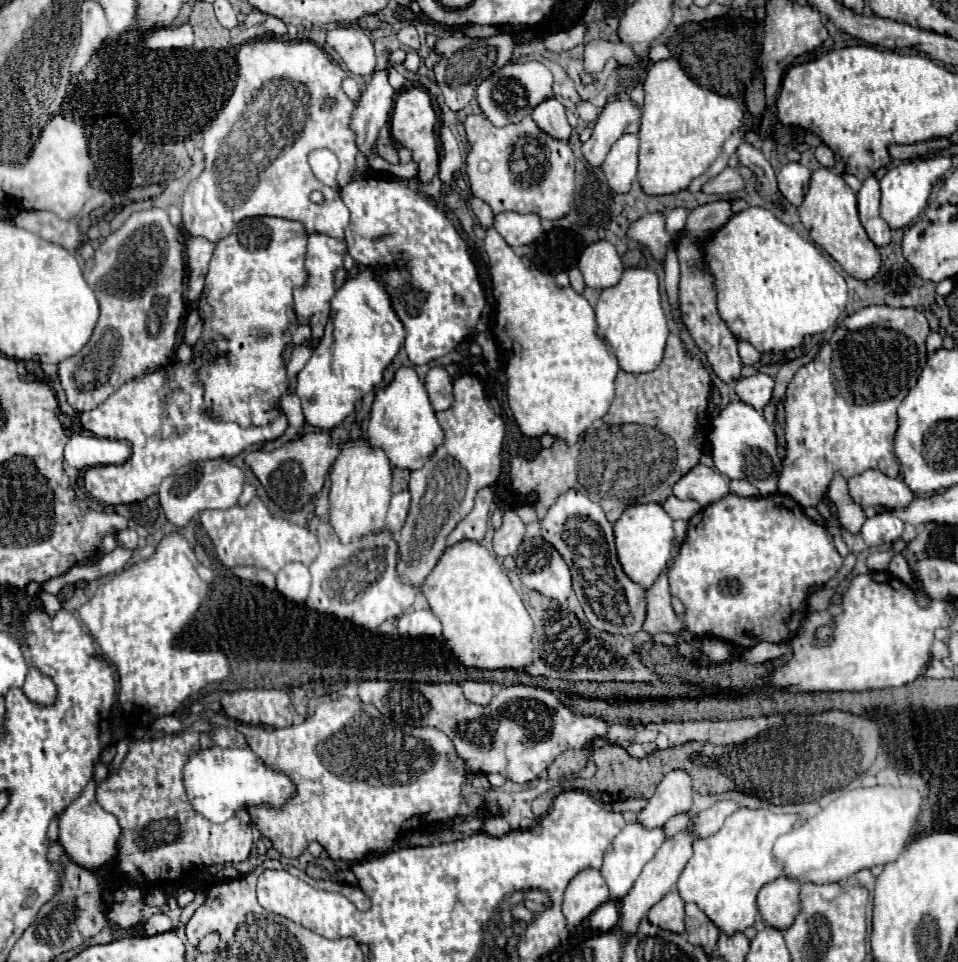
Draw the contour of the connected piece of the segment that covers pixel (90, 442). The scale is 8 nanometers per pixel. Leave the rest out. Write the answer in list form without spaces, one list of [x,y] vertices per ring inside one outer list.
[[[90,433],[72,435],[64,447],[64,459],[74,469],[92,465],[118,463],[118,451],[131,451],[130,445],[118,439],[102,439]]]

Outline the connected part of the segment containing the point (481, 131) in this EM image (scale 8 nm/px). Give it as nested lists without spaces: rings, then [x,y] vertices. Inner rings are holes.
[[[468,115],[466,123],[466,135],[470,141],[470,153],[466,159],[466,173],[470,179],[470,189],[474,197],[484,199],[494,215],[502,211],[516,211],[516,213],[538,213],[538,215],[550,215],[542,219],[560,219],[570,211],[572,193],[574,193],[574,155],[566,141],[558,141],[544,131],[538,129],[538,125],[524,117],[518,125],[506,125],[502,129],[494,127],[484,115]]]

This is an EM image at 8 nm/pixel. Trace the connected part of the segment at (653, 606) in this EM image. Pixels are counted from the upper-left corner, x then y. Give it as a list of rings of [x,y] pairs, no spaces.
[[[666,571],[658,577],[652,589],[646,591],[648,599],[648,617],[644,623],[644,631],[648,633],[682,633],[686,629],[684,621],[674,613],[670,605],[670,591],[668,591],[668,577]]]

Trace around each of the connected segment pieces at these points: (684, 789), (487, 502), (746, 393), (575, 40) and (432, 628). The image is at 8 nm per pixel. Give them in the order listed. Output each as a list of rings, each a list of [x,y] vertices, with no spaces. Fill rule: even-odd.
[[[686,771],[668,773],[658,785],[656,793],[648,799],[648,805],[638,813],[636,823],[648,829],[662,827],[670,817],[690,809],[692,793],[690,775]]]
[[[484,487],[476,495],[476,505],[474,509],[456,525],[456,529],[448,537],[448,545],[456,545],[458,541],[472,539],[472,541],[482,541],[488,529],[488,513],[492,505],[492,491],[490,487]]]
[[[764,373],[736,381],[738,397],[744,403],[752,405],[756,411],[762,411],[764,405],[770,401],[772,389],[774,389],[774,379],[770,375],[764,375]]]
[[[576,25],[568,31],[560,31],[560,33],[546,37],[544,47],[552,53],[562,53],[562,51],[568,51],[568,49],[574,49],[576,45],[580,45],[584,41],[584,35],[586,35],[586,27]]]
[[[420,609],[398,619],[398,633],[402,637],[440,637],[442,625],[432,611]]]

